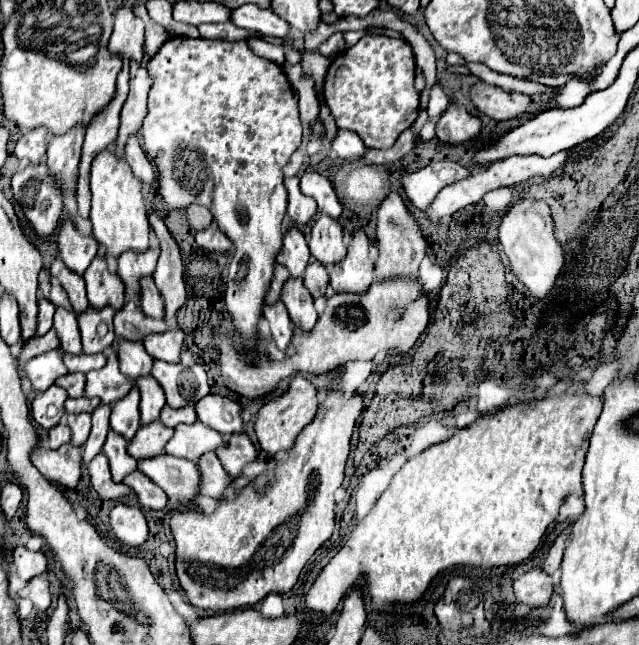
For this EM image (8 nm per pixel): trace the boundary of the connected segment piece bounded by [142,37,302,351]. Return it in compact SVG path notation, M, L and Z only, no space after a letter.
M170 37L148 61L148 73L152 77L152 87L148 93L148 115L142 125L142 137L144 151L158 169L158 189L170 209L186 209L192 203L208 207L220 231L236 245L224 303L246 349L254 351L258 345L258 321L284 237L282 221L288 205L282 183L284 165L288 165L302 141L296 93L292 91L284 69L274 61L254 55L246 41Z

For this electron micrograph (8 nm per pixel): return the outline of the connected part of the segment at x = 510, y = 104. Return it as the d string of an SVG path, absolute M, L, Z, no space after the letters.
M484 81L470 89L474 105L494 121L522 121L534 117L530 111L532 99L526 95L504 93L500 87L488 85Z

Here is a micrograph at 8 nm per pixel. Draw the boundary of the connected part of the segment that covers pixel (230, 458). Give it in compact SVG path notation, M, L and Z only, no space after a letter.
M236 433L236 435L228 437L228 447L218 449L216 455L220 457L224 469L232 477L238 477L238 475L242 475L242 469L248 463L256 461L256 447L246 433Z

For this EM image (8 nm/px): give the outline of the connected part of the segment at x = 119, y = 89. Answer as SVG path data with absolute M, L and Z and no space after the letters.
M124 59L124 67L118 75L116 83L116 97L114 101L88 125L86 129L86 139L82 145L82 159L80 159L80 177L78 177L78 209L82 217L88 217L90 211L90 167L94 157L108 149L110 143L116 141L118 137L118 125L120 125L120 109L122 103L128 95L128 79L130 79L130 65Z

